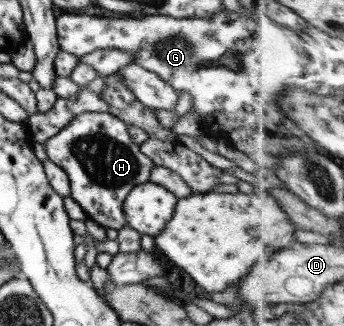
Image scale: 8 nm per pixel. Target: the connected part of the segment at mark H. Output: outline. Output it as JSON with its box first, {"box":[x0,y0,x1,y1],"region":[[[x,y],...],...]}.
{"box":[43,112,153,231],"region":[[[82,112],[75,117],[71,118],[57,134],[50,136],[43,142],[44,150],[47,155],[47,158],[55,163],[58,166],[59,171],[65,173],[68,176],[68,183],[71,193],[69,193],[69,197],[71,197],[85,212],[85,218],[92,220],[99,227],[102,227],[104,230],[113,229],[119,231],[126,226],[126,222],[123,216],[123,201],[127,196],[127,193],[133,188],[133,186],[137,186],[139,184],[143,184],[149,180],[149,171],[153,169],[153,163],[151,159],[147,158],[144,154],[141,154],[140,147],[133,143],[133,141],[129,138],[126,124],[123,121],[119,120],[119,118],[113,116],[112,114],[105,112]]]}

